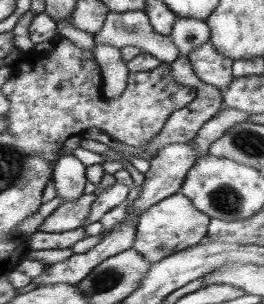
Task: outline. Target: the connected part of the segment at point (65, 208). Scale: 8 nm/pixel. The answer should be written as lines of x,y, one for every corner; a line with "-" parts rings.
105,173
100,184
91,195
82,195
78,200
63,202
46,218
38,228
41,232
67,232
84,225
90,215
93,200
107,187
116,183
113,174

